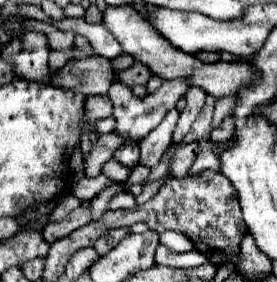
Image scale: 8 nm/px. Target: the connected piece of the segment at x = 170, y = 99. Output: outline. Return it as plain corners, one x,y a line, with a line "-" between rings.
176,78
176,80
162,82
162,86
160,86
158,90
146,94
144,98
138,98
138,96
134,96
134,92
132,92
130,88
126,88
124,84
120,84
120,82
116,80
116,82
110,86
110,90
108,90
108,96
110,96
112,104
114,104
112,116
114,116
114,120
116,120
116,128
114,128
116,134
120,134
120,136
126,138
128,142
140,142
144,136
148,136
150,130
154,130
154,128
162,122
162,118
166,116
166,112
172,110
174,104
176,104
182,96
186,96
188,88
190,88
190,86
188,86
188,82
186,82
184,78

